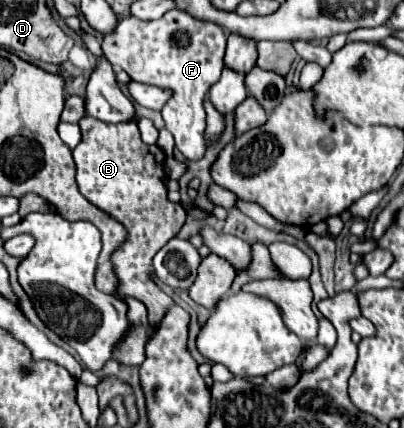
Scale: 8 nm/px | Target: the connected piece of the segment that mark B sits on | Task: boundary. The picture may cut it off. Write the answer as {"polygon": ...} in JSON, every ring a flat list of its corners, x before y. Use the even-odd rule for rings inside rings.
{"polygon":[[83,116,79,120,79,128,83,132,83,140,73,150,79,192,91,204,103,212,109,212,109,216,115,220,121,220,127,230,125,242,121,242,121,248,117,248,117,252,111,256,113,272,117,272,119,280,115,296,119,300,127,300,131,296,143,302,149,312,149,322,155,326,161,322,173,300,163,294,159,286,149,278,151,258,167,240,179,232,181,224,185,222,181,204,175,204,167,198,163,172,165,154,151,154,151,146,141,140,135,118,129,122,109,124,91,116]]}

